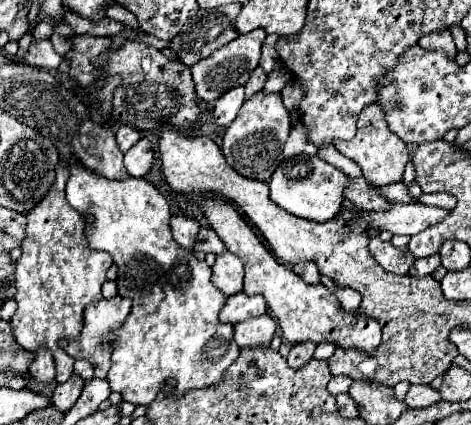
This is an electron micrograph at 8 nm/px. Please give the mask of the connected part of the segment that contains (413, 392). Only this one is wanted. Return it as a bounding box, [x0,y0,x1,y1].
[404,386,440,408]

